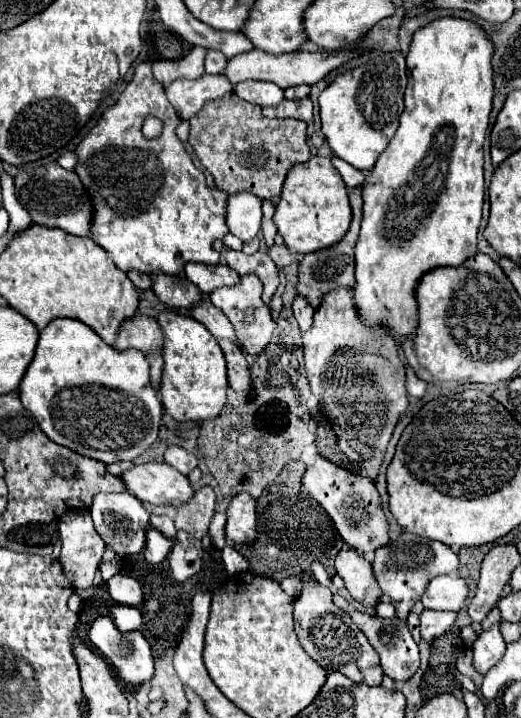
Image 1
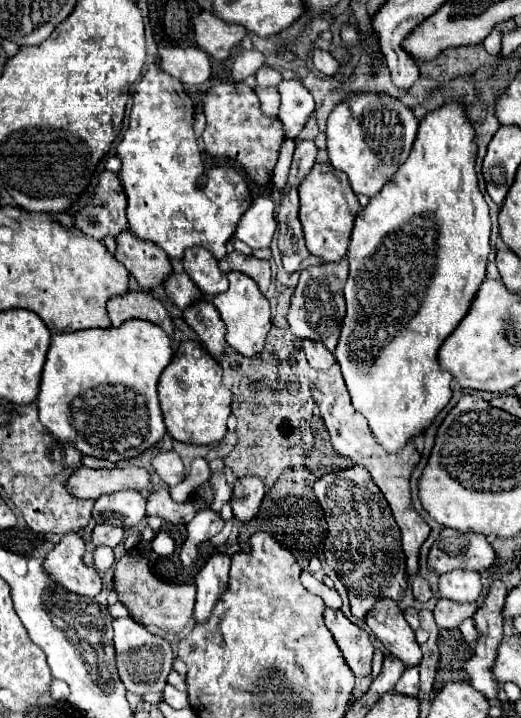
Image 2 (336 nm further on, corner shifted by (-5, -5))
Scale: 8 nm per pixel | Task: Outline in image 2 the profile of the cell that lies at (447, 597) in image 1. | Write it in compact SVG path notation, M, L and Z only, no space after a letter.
M453 570L439 576L439 598L453 602L477 602L481 592L481 576L471 570Z

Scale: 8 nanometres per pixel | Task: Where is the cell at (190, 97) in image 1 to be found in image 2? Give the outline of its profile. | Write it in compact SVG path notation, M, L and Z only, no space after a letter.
M269 66L259 68L255 74L255 86L259 86L259 88L275 86L275 84L279 84L279 80L283 80L283 76L275 68L269 68Z

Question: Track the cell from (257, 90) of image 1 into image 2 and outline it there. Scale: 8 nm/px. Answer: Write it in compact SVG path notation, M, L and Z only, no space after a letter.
M283 80L277 86L279 96L281 96L281 106L279 106L279 120L285 126L285 136L287 138L297 138L305 122L309 120L315 104L313 96L309 90L303 86L301 80Z

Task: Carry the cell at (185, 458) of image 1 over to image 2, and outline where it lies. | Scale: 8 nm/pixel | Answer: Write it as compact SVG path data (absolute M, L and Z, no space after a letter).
M161 452L153 458L153 468L159 472L159 476L169 484L177 486L185 478L185 466L177 452Z

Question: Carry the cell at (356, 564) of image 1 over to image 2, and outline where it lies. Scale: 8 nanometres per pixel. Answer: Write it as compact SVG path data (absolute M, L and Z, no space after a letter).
M379 598L375 606L367 612L365 624L383 642L387 652L403 660L405 666L415 666L421 662L421 650L409 628L397 602L391 598Z

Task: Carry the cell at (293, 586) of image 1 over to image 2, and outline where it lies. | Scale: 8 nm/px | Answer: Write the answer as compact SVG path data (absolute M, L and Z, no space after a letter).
M419 666L405 668L403 676L395 684L395 692L405 694L405 696L417 696L417 692L419 692Z

